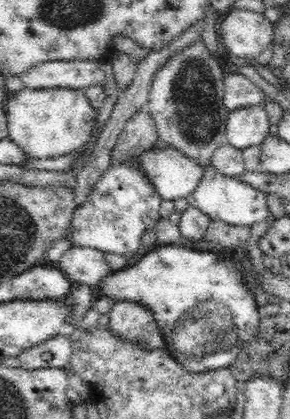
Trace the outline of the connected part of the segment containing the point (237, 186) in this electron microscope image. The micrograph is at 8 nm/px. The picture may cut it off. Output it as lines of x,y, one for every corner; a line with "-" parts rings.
211,164
204,167
204,176
198,182
196,190
186,196
189,206
199,208
211,220
220,220
236,226
252,226
256,222
266,220
269,208
265,192
244,183
240,178
220,174

